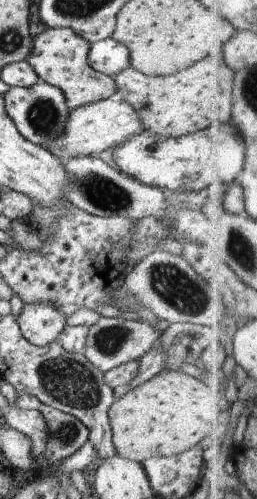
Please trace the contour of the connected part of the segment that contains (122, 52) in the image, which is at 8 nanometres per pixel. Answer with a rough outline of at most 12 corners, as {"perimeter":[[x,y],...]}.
{"perimeter":[[110,37],[90,46],[88,64],[114,78],[131,66],[130,52]]}

